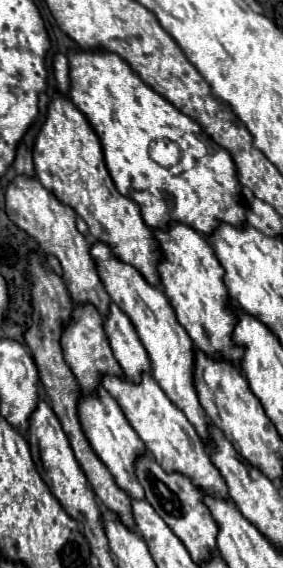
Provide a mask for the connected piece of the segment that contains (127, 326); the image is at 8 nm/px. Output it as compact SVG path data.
M109 303L109 313L103 315L103 329L125 377L139 381L141 373L151 369L151 363L131 319L115 303Z

